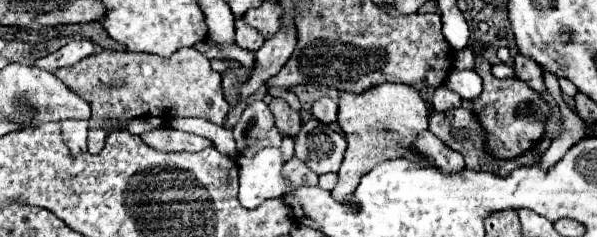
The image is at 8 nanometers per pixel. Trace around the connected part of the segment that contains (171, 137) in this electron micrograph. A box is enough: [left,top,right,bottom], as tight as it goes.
[141,128,211,152]

